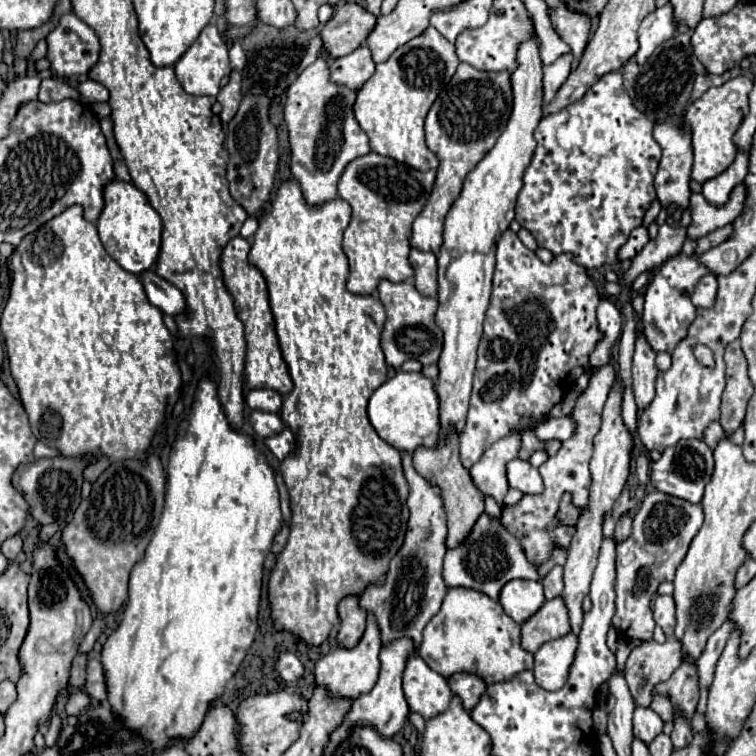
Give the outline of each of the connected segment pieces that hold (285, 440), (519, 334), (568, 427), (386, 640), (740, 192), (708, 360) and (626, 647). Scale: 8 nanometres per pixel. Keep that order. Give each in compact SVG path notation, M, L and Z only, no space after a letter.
M283 429L281 433L265 439L265 445L271 449L271 453L273 453L279 461L285 459L285 457L291 453L293 443L295 443L295 437L293 437L293 433L291 433L289 429Z
M511 229L501 235L497 241L497 265L491 303L485 313L483 335L477 349L471 407L467 425L461 433L461 463L465 469L473 467L499 439L507 437L527 421L549 413L549 409L563 399L565 389L571 389L579 375L587 375L591 371L589 357L597 343L603 339L595 313L599 301L601 297L585 273L585 267L571 261L569 255L557 255L547 265L533 251L529 251Z
M555 417L555 419L541 423L535 429L535 435L539 437L539 441L553 441L553 439L565 441L571 437L571 433L573 433L571 417Z
M403 453L403 471L409 485L409 531L405 535L405 543L399 549L399 553L393 557L387 573L385 585L369 585L363 595L359 597L359 607L373 615L383 645L389 645L401 637L411 637L413 651L421 645L421 635L425 625L437 615L441 609L441 603L447 593L447 585L443 581L443 557L445 557L445 511L441 505L439 489L431 483L427 483L411 465L411 455Z
M739 183L725 205L715 207L711 205L701 193L693 193L691 195L691 223L687 227L687 239L699 239L711 231L715 231L717 227L725 227L729 223L733 223L745 207L745 185Z
M699 344L693 347L693 353L697 361L709 369L714 367L714 358L712 351L705 345Z
M623 640L615 653L616 656L616 669L619 675L624 675L625 673L625 663L627 658L634 647L641 644L641 640Z

